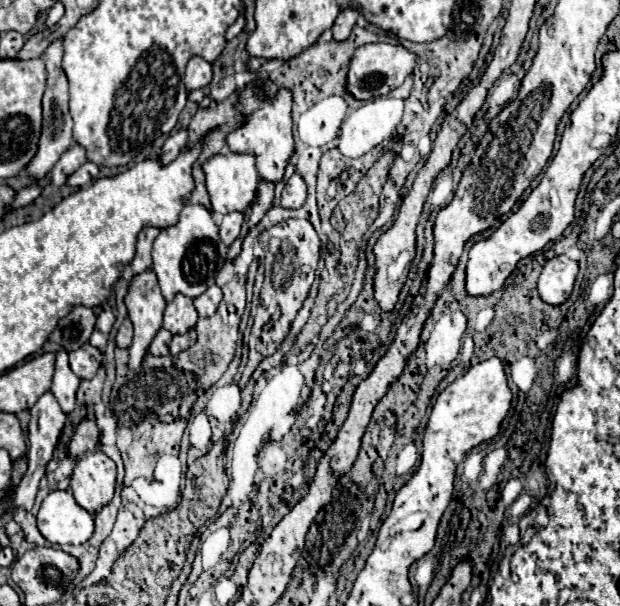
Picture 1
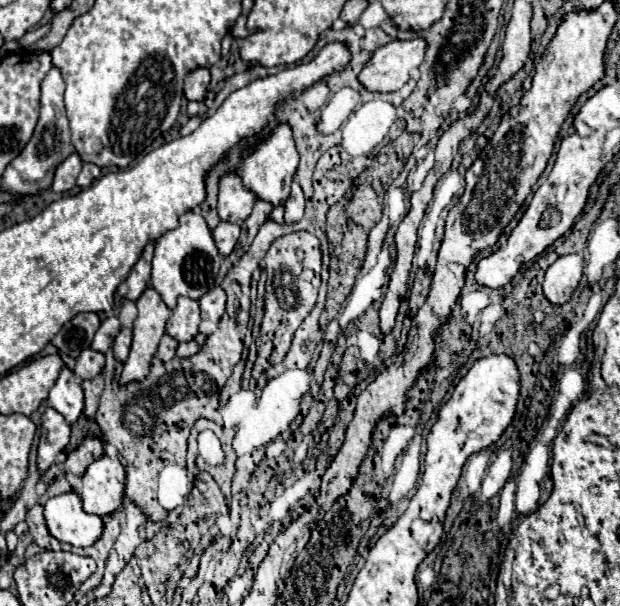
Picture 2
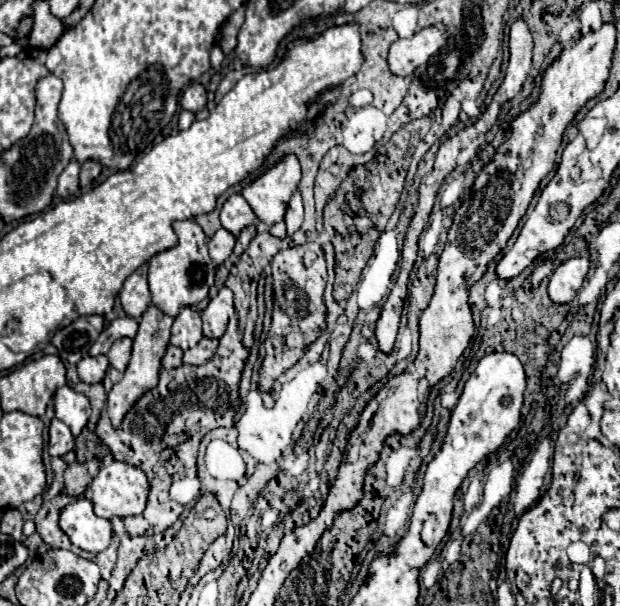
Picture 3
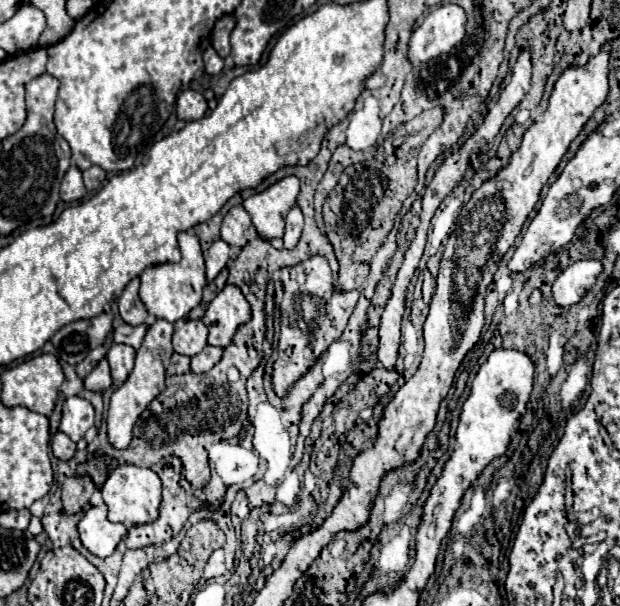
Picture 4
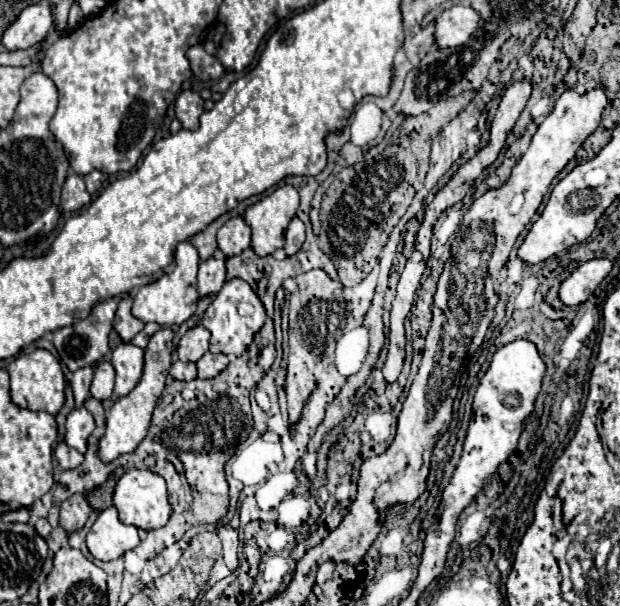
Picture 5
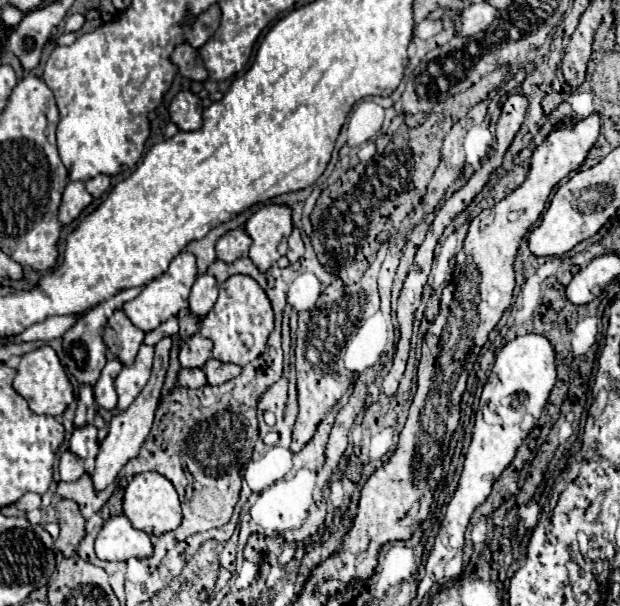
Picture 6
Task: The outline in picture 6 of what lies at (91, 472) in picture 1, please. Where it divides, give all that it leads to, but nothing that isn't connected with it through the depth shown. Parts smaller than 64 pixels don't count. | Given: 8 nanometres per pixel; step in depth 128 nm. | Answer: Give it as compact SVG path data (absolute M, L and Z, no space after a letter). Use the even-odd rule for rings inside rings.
M158 472L136 474L126 486L122 506L124 506L124 514L130 520L130 524L136 530L142 530L146 534L160 536L164 532L170 532L170 530L178 528L178 524L182 522L182 510L180 510L178 494L176 494L172 482L166 480L164 476L160 476Z

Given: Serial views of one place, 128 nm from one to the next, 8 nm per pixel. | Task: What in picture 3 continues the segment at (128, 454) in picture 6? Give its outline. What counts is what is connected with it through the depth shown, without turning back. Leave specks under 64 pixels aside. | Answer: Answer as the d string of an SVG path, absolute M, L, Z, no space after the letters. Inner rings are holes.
M150 304L144 312L144 316L140 316L140 326L138 326L138 334L134 338L134 348L132 348L132 358L130 364L124 372L124 378L112 386L110 394L108 394L108 414L114 426L118 426L124 418L124 414L128 412L128 408L146 392L152 390L158 384L158 370L160 370L160 358L164 356L164 350L168 346L168 338L170 338L170 326L172 326L172 318L164 316L164 312L160 312L160 308L156 308L154 304Z

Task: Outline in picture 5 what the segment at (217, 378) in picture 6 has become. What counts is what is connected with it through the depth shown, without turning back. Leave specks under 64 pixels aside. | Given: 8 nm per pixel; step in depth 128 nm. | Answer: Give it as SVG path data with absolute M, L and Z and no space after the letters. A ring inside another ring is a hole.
M206 352L198 362L198 378L214 378L228 366L228 356Z

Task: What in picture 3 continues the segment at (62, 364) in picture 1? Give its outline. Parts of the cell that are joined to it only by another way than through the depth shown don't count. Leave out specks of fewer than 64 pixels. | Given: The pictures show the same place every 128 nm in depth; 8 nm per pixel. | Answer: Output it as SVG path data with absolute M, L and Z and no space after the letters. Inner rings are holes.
M64 384L54 394L54 408L56 408L56 418L60 418L72 430L72 434L78 436L90 416L88 398L84 394L78 394L68 384Z

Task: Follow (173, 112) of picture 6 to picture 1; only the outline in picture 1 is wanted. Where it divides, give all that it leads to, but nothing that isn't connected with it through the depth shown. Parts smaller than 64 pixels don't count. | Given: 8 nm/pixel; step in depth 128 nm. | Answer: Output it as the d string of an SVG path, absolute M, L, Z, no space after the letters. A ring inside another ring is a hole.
M194 56L186 66L186 74L184 74L186 88L188 90L204 88L206 84L210 84L210 80L212 80L212 64L208 64L200 56Z

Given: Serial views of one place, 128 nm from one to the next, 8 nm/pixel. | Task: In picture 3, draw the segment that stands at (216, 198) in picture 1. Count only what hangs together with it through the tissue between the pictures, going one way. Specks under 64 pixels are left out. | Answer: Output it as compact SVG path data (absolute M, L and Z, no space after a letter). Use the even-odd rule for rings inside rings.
M234 194L224 202L220 210L220 222L228 232L238 234L242 228L256 222L256 214L252 212L250 204L244 200L242 194Z

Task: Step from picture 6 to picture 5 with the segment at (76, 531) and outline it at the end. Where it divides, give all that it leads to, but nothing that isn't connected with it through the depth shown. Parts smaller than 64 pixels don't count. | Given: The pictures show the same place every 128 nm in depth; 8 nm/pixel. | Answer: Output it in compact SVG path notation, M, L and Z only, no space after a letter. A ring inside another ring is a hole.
M70 496L68 500L64 500L60 504L60 526L66 532L78 530L84 526L90 512L92 512L92 508L90 508L86 496Z

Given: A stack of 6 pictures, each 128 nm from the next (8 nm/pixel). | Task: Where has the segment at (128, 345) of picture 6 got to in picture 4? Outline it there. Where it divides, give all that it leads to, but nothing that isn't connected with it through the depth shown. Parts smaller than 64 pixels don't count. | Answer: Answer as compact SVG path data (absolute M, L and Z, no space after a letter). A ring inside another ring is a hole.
M132 278L124 288L122 296L118 298L118 312L122 320L132 326L144 324L148 320L148 310L144 308L144 304L140 304L138 288L140 288L140 278Z

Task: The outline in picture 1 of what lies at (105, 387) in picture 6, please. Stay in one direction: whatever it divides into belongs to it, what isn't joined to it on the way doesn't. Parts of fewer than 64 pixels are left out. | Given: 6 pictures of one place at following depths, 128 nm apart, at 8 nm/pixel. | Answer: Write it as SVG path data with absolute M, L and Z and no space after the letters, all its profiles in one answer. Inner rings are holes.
M84 344L84 348L78 348L68 356L70 356L70 368L78 378L94 378L102 362L102 354L90 344Z

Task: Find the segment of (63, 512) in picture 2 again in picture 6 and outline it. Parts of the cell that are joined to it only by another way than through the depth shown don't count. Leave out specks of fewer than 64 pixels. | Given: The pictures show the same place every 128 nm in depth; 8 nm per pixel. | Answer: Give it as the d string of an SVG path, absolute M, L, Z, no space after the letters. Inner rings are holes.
M118 514L104 522L102 530L96 536L94 552L100 560L122 562L132 556L136 558L150 556L152 542L146 532L132 528L130 520L124 514Z

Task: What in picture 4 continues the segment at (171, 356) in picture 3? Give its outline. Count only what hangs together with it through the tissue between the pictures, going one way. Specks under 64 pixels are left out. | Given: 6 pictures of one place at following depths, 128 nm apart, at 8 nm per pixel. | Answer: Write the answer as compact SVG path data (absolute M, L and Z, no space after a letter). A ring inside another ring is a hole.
M172 354L172 362L168 366L168 374L184 374L190 370L190 358L182 354Z

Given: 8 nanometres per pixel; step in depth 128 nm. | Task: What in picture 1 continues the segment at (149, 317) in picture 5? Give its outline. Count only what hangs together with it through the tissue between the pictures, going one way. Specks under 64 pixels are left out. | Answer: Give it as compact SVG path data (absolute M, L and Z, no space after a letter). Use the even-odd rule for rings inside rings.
M184 204L178 224L162 228L154 240L152 270L158 276L162 296L166 300L172 300L174 294L184 294L190 298L200 296L208 286L214 284L218 270L226 262L226 256L228 246L218 236L218 224L214 222L212 212L202 204Z

